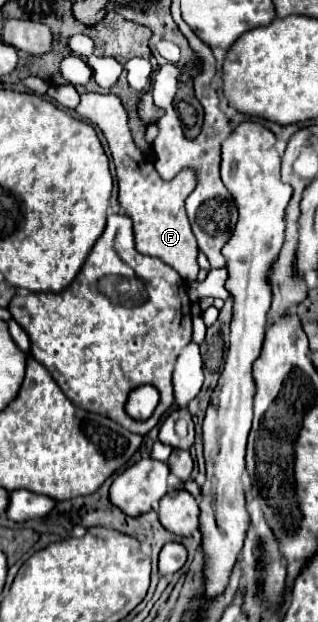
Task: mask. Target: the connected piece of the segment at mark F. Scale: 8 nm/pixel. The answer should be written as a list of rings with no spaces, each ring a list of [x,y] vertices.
[[[87,92],[81,96],[81,104],[77,106],[77,112],[83,118],[95,122],[107,138],[119,180],[119,204],[127,210],[129,218],[133,220],[135,248],[141,254],[161,258],[163,262],[173,266],[183,280],[197,282],[197,272],[199,272],[197,240],[191,232],[185,214],[185,200],[195,190],[195,174],[191,170],[183,170],[171,182],[159,178],[153,162],[145,160],[143,150],[137,148],[131,138],[131,130],[127,126],[127,112],[119,96]]]

